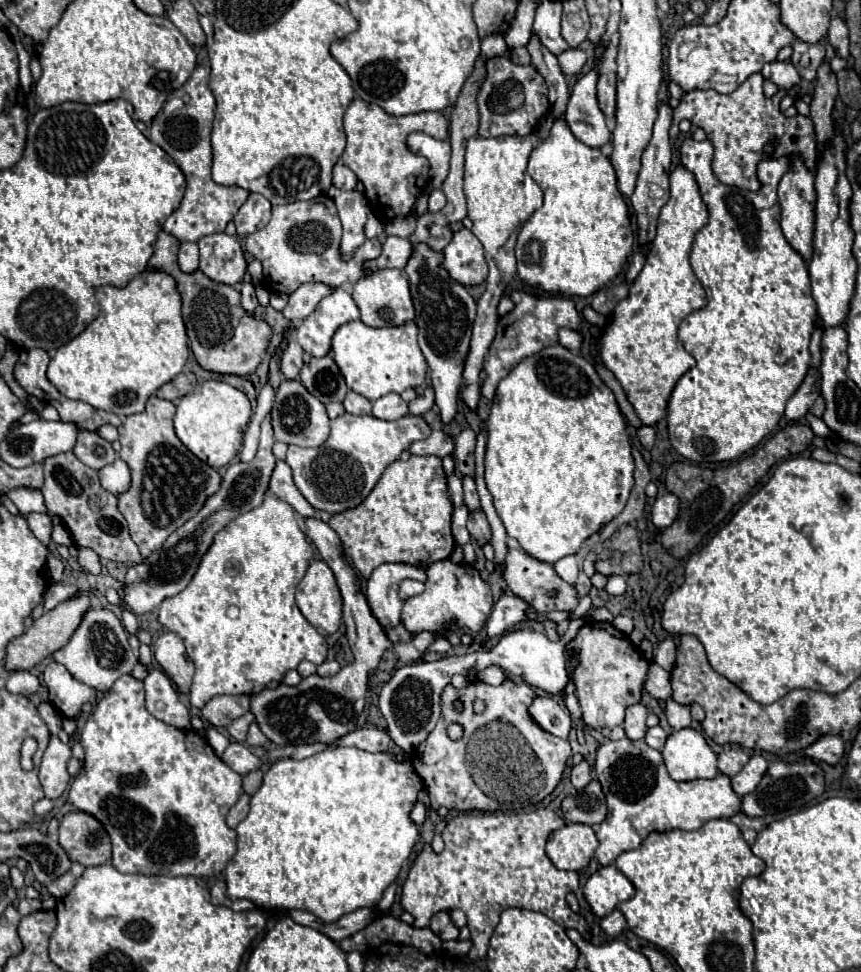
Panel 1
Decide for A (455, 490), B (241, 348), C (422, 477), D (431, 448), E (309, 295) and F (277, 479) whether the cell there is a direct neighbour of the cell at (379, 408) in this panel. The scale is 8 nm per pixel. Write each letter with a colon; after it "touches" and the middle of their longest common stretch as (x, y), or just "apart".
A: apart
B: apart
C: apart
D: apart
E: apart
F: apart

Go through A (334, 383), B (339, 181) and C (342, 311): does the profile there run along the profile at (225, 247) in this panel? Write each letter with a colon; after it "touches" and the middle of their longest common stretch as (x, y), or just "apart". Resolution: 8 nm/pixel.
A: apart
B: apart
C: apart

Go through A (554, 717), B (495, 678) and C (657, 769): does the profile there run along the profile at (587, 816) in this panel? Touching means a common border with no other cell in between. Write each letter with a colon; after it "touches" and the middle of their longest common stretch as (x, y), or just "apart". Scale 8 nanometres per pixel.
A: apart
B: apart
C: touches (604, 800)

